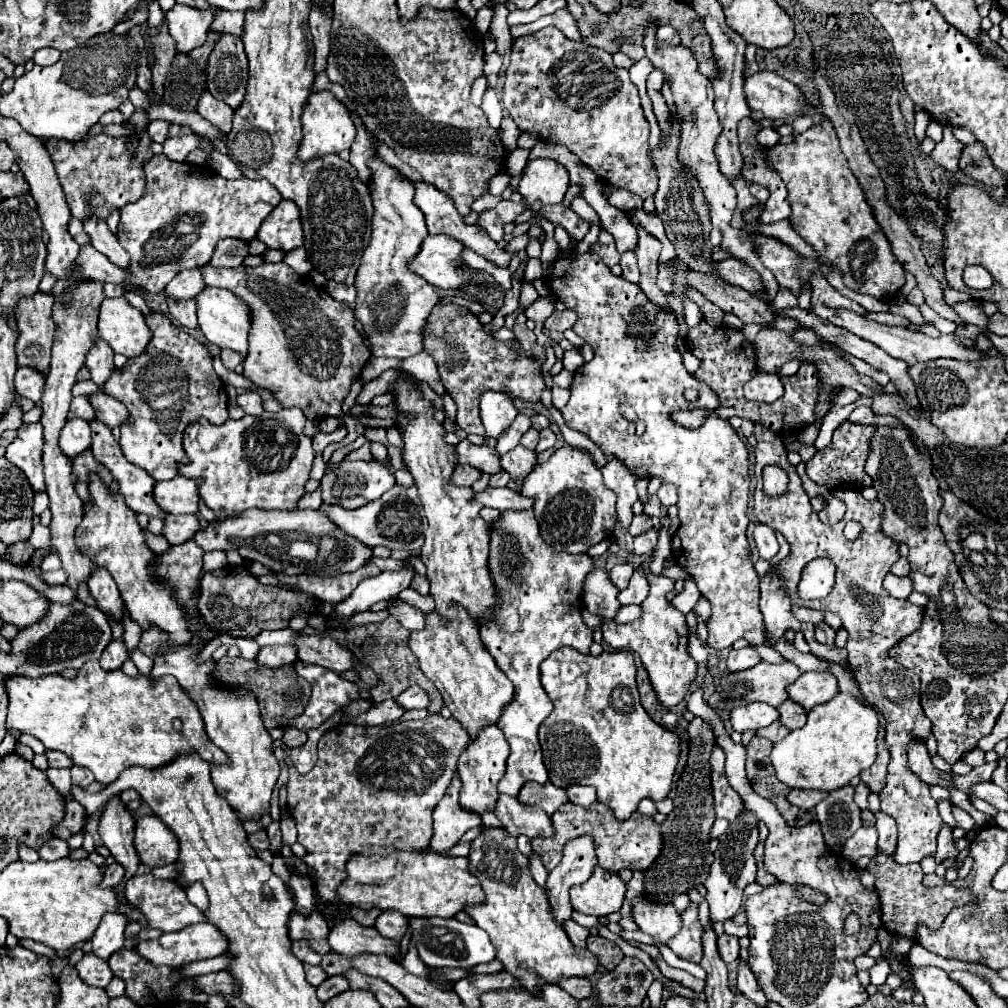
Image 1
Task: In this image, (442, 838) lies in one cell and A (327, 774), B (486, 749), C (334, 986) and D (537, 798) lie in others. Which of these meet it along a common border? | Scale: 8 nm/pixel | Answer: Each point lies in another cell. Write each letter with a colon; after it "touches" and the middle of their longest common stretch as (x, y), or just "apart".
A: touches (434, 810)
B: touches (459, 799)
C: apart
D: apart

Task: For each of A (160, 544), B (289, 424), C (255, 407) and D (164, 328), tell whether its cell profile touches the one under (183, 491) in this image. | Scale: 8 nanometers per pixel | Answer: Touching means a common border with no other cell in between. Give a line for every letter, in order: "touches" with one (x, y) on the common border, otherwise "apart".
A: apart
B: touches (193, 478)
C: apart
D: touches (167, 479)

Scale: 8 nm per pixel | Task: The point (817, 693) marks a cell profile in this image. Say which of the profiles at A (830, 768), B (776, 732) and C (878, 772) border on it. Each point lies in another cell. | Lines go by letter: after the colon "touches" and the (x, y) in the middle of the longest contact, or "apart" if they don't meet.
A: touches (824, 702)
B: apart
C: apart

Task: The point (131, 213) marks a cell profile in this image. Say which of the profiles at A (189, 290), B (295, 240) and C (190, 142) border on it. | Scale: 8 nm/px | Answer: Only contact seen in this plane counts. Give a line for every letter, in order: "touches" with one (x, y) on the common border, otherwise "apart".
A: touches (178, 274)
B: touches (266, 217)
C: touches (172, 159)

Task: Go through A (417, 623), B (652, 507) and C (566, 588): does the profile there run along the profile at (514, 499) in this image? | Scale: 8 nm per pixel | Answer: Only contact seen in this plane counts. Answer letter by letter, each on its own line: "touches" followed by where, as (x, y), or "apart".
A: apart
B: apart
C: touches (516, 510)

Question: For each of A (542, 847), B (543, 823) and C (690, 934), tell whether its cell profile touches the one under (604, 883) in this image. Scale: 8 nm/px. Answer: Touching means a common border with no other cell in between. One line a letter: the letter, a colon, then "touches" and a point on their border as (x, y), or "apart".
A: touches (607, 870)
B: apart
C: apart

